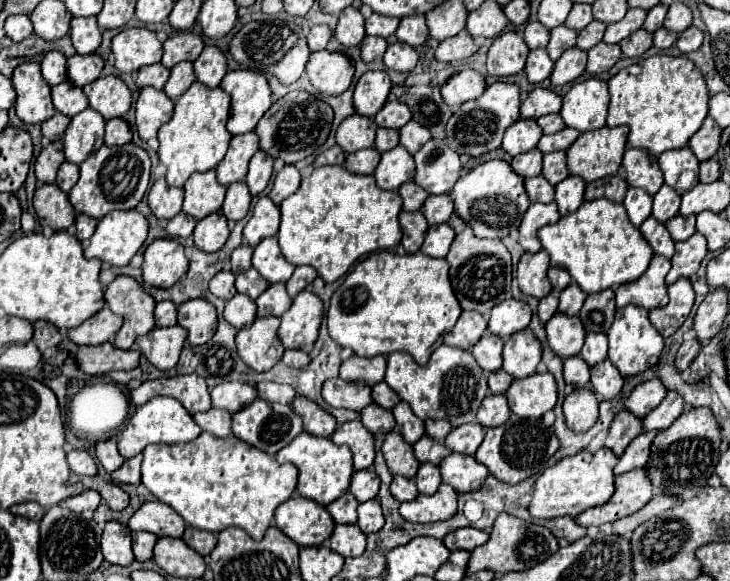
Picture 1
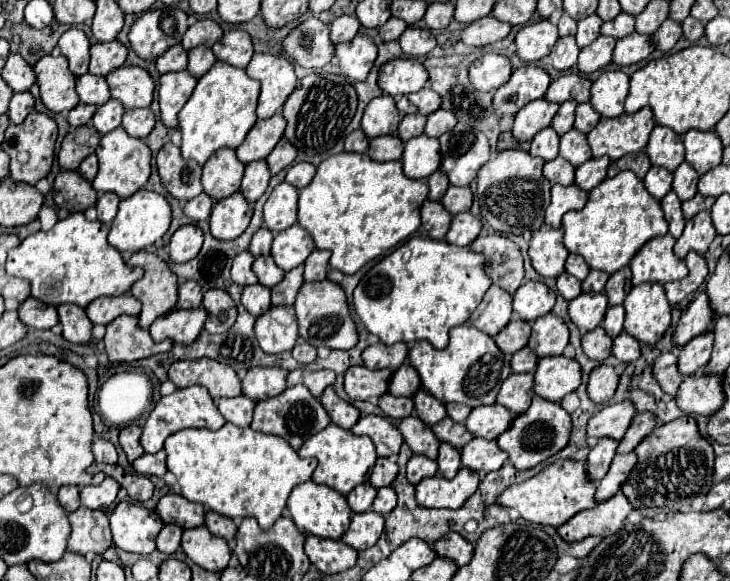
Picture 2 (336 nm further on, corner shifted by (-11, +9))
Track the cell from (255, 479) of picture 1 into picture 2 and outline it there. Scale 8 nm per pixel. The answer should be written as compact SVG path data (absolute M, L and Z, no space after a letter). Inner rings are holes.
M225 423L219 431L211 429L183 429L173 433L165 441L165 451L167 451L167 469L177 477L177 483L181 487L181 495L189 501L201 503L208 510L215 511L219 515L231 517L231 519L243 519L243 517L255 517L259 521L261 529L269 529L283 513L287 505L287 497L303 481L309 481L317 461L315 459L301 459L283 437L267 435L253 431L251 427L237 427L233 423Z

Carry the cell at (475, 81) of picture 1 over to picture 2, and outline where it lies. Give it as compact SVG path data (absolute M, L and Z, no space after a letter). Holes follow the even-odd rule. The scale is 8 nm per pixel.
M489 53L477 59L469 69L469 81L479 91L495 91L509 81L513 69L507 57Z

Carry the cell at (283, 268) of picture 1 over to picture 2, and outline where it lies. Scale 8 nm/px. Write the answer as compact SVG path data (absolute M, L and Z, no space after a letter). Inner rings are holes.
M295 223L289 229L275 235L271 255L283 271L291 271L303 265L313 249L315 245L313 245L311 235L301 225Z

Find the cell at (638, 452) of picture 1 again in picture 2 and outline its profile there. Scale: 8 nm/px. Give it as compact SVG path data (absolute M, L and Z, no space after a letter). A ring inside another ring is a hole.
M635 453L615 455L607 475L597 483L597 503L603 503L603 501L611 499L615 493L619 493L623 481L627 481L627 475L635 463L637 463Z

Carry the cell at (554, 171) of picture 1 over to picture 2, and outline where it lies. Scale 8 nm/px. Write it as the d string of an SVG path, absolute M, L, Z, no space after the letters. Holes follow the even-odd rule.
M577 129L567 131L567 133L561 137L559 155L565 157L567 161L571 161L571 165L579 167L579 165L585 163L587 159L591 159L591 149L589 149L587 137L585 137L583 133L579 133Z

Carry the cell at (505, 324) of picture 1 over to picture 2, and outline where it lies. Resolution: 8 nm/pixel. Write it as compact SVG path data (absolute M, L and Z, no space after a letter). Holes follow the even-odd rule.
M527 281L513 295L513 311L523 321L535 321L541 315L547 315L553 305L555 293L541 281Z

